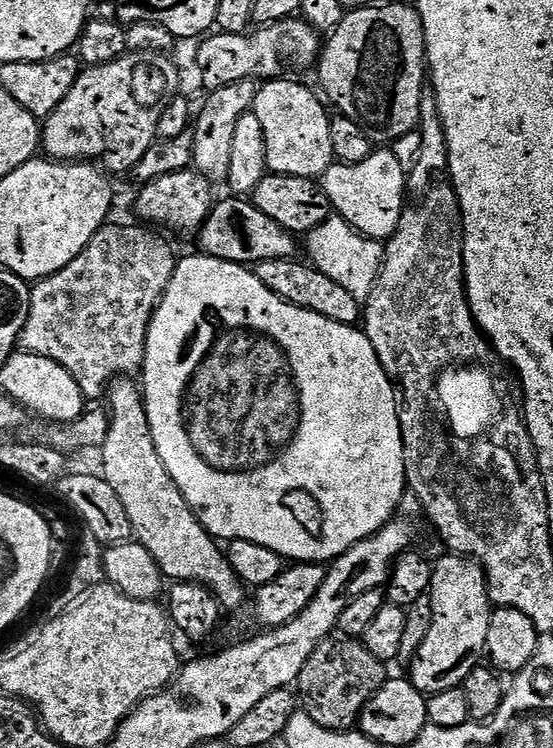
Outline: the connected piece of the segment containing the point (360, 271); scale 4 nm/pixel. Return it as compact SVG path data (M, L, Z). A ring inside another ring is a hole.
M335 214L329 216L322 226L318 226L312 232L307 233L308 256L312 267L317 268L326 278L334 278L345 290L350 290L354 298L362 302L367 301L368 296L374 290L380 268L384 265L384 244L379 240L371 240L362 235L350 222L346 222Z

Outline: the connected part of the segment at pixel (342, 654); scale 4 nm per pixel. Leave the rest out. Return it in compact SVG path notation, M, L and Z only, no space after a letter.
M343 634L329 636L318 646L318 650L314 650L314 654L310 654L310 658L306 658L306 666L302 666L298 696L303 711L314 718L318 726L329 728L331 732L355 729L370 698L374 698L374 694L378 694L378 690L382 690L389 680L388 668L385 661L374 658L374 654L366 650L363 639Z

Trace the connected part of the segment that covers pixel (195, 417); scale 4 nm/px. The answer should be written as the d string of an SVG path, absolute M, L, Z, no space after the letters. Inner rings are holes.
M197 254L177 263L170 286L152 315L146 340L142 369L144 409L158 446L162 466L174 478L178 490L211 536L220 542L245 540L258 542L283 556L288 562L331 562L358 542L382 530L397 515L400 500L406 491L404 479L404 439L400 429L398 388L386 369L380 365L378 354L367 334L359 327L342 322L330 322L322 314L286 302L274 294L256 276L251 267Z

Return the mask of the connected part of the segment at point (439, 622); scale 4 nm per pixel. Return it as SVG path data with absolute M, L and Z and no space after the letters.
M444 554L438 562L433 563L430 595L434 606L434 622L430 622L430 634L426 634L426 642L418 646L418 654L410 665L412 685L425 698L442 694L442 690L461 687L470 670L481 667L486 656L486 634L490 631L490 618L494 607L488 598L488 579L485 577L484 568L479 561L467 556Z

